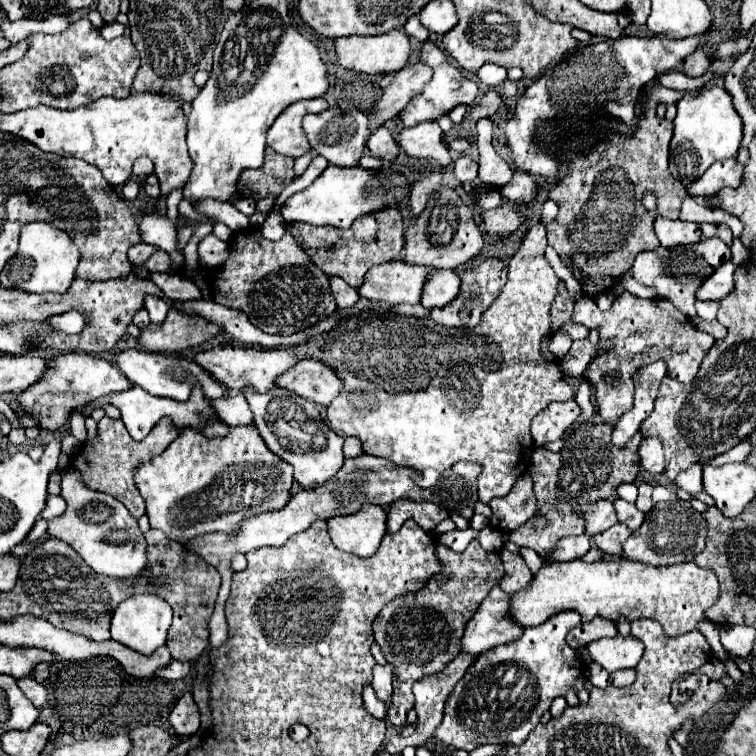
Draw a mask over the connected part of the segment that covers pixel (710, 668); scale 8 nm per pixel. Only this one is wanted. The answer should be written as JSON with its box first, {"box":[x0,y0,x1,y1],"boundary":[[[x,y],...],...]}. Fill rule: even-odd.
{"box":[698,660,726,680],"boundary":[[[710,660],[710,662],[706,662],[704,666],[700,666],[698,672],[706,674],[710,680],[720,680],[722,676],[726,676],[726,666],[724,666],[724,662],[720,662],[720,660]]]}

